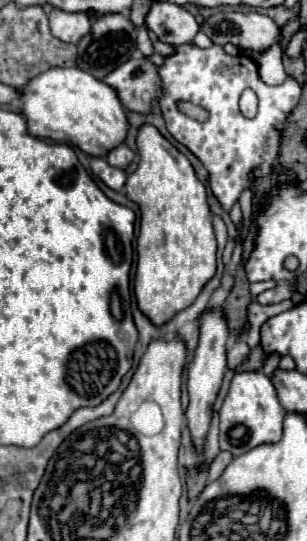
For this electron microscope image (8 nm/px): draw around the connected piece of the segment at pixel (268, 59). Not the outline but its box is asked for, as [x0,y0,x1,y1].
[257,45,287,85]

